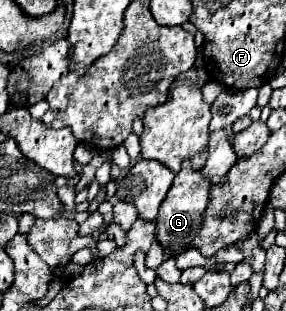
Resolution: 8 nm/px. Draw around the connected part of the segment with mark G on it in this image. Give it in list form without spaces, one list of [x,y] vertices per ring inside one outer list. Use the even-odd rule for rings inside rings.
[[[184,163],[180,173],[174,177],[174,183],[166,199],[162,201],[156,217],[156,239],[162,245],[166,257],[176,257],[182,251],[190,249],[194,237],[200,233],[202,215],[208,207],[208,189],[210,189],[210,183],[200,175],[200,171],[194,171],[188,163]]]

